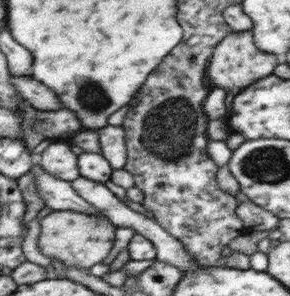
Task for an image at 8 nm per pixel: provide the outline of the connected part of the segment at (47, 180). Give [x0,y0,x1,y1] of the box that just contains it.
[30,160,100,216]

